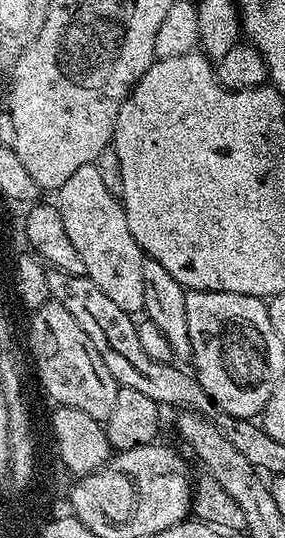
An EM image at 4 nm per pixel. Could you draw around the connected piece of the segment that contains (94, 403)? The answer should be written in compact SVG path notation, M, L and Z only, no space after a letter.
M54 301L37 309L30 318L31 355L35 358L35 371L44 393L52 399L52 404L81 409L81 413L89 413L98 423L106 424L109 413L113 413L113 405L117 405L120 385L113 373L109 373L105 361L101 361L101 353L97 353L85 329Z

